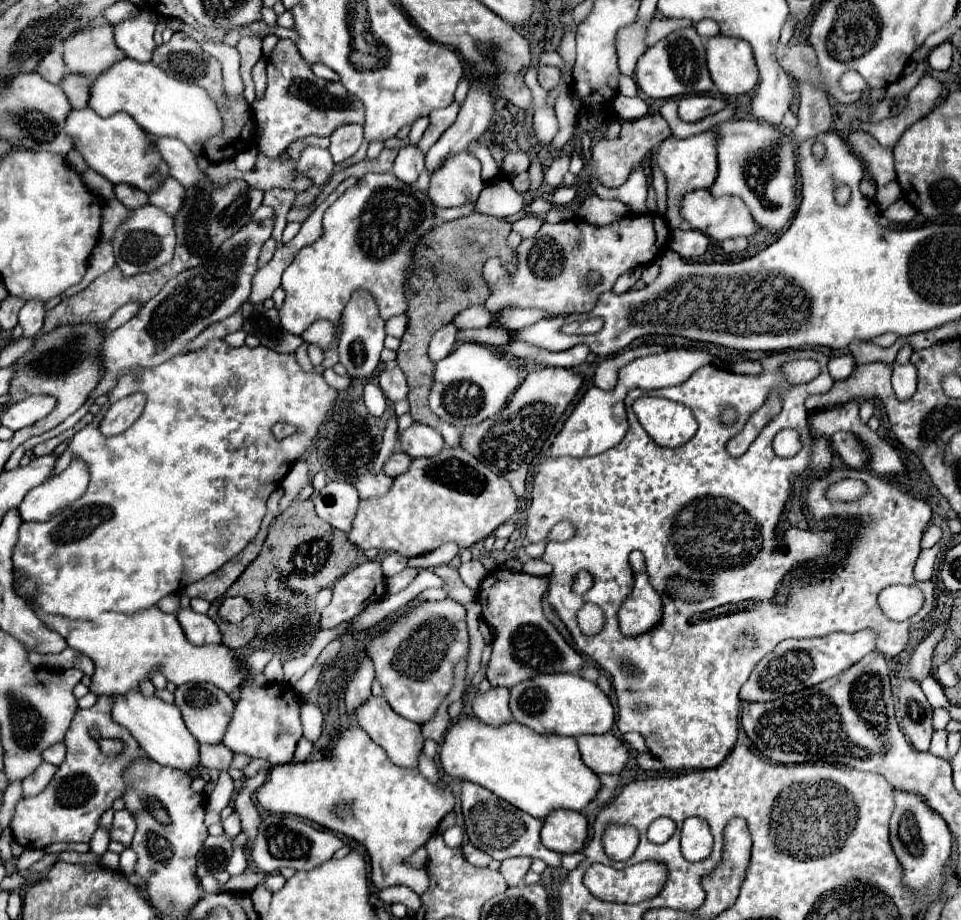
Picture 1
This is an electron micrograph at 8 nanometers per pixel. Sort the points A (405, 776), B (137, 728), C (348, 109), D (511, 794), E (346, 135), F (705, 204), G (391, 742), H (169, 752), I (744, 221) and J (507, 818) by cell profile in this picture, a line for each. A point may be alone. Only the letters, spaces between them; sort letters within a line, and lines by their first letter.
A
B H
C
D
E
F I
G
J

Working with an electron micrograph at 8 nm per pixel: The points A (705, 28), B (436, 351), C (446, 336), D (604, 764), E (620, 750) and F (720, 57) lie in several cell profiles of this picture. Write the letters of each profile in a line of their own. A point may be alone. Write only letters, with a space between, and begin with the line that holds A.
A
B C
D E
F

